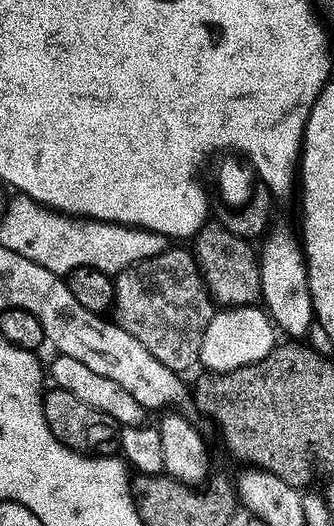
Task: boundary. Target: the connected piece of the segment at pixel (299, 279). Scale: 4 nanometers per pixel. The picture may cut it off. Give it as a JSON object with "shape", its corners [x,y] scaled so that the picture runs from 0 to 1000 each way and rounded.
{"shape":[[[817,437],[787,464],[778,502],[778,561],[787,582],[817,614],[844,618],[844,629],[874,648],[913,643],[946,614],[946,589],[934,578],[928,534],[922,532],[922,498],[910,494],[910,473],[895,452],[862,439]]]}

